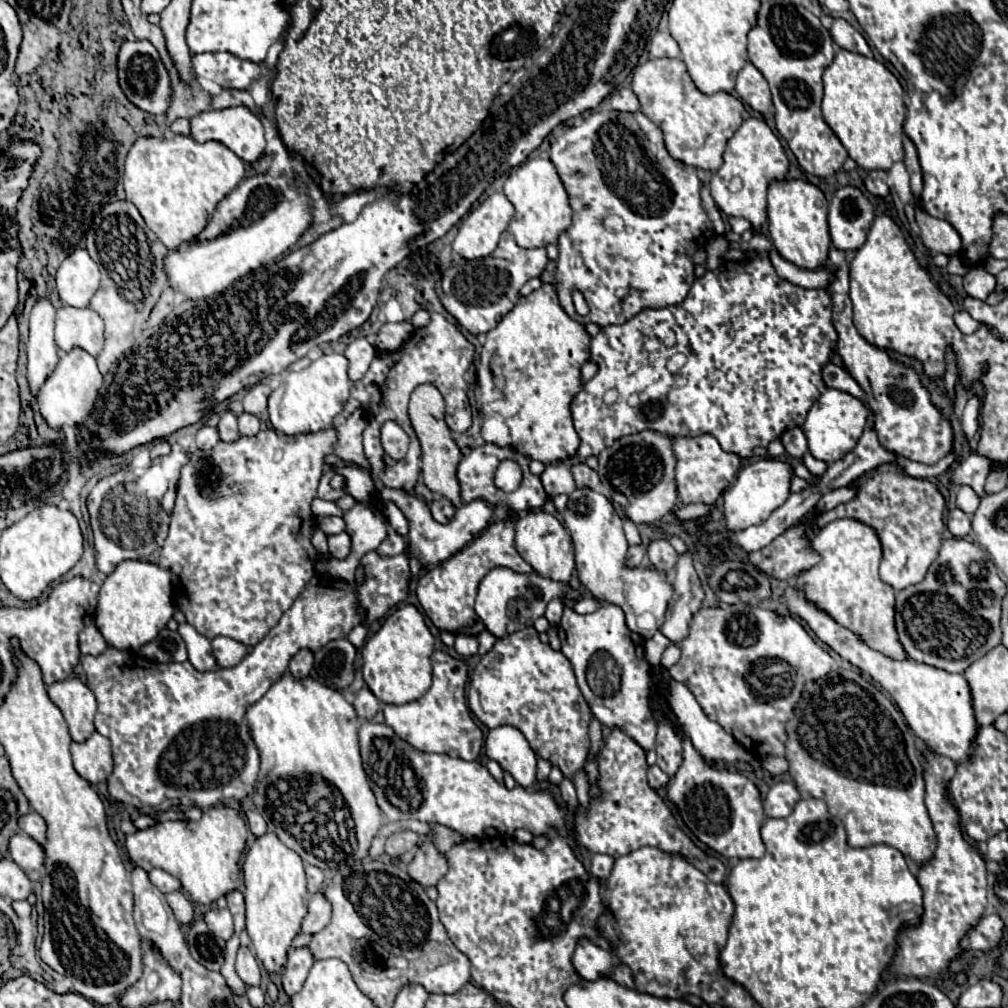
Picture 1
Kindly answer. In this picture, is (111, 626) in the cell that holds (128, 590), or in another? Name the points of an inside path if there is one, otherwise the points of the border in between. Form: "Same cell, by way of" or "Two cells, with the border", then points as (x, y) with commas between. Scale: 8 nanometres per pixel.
Same cell, by way of (124, 609)

